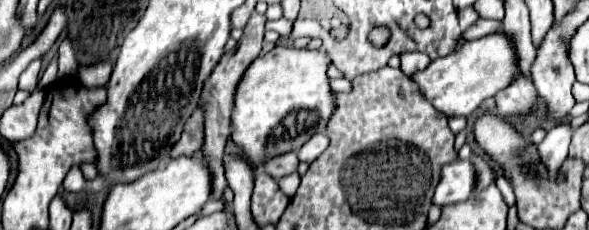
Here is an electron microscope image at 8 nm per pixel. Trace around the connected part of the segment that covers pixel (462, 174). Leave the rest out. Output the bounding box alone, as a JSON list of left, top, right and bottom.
[434,161,476,205]

